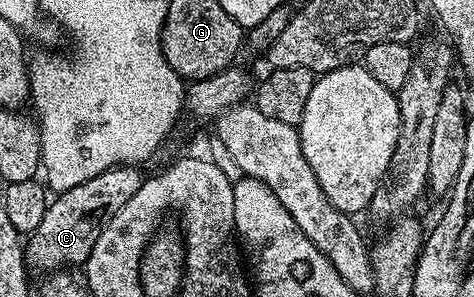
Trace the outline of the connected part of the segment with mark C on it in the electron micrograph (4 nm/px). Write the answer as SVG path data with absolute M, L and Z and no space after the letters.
M134 166L109 168L104 170L104 174L96 174L96 178L88 178L88 182L80 182L80 186L72 186L72 190L57 193L47 203L46 213L40 226L36 226L36 230L29 233L25 241L24 257L27 265L31 269L39 268L39 273L42 274L85 265L86 259L92 254L92 246L96 246L96 238L100 238L100 230L104 230L104 226L112 222L112 214L116 214L116 210L120 210L120 206L124 206L124 202L128 202L128 198L132 198L136 190L140 190L144 176L138 171L139 169Z

